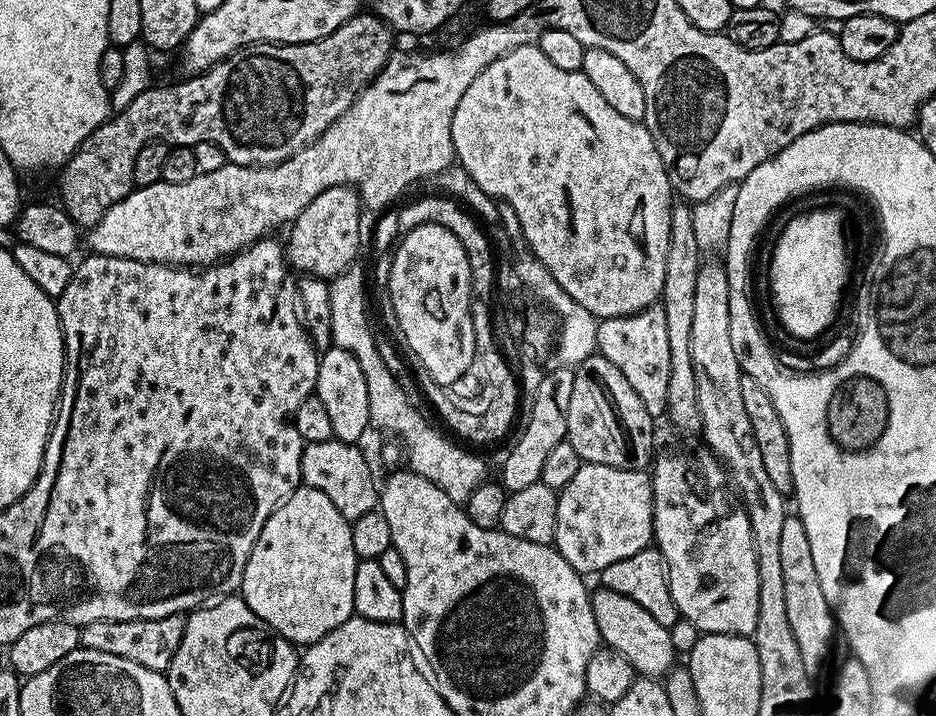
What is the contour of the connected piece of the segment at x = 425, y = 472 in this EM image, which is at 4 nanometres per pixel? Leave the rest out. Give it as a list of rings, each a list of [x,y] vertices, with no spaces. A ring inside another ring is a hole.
[[[360,266],[347,268],[330,284],[330,322],[332,323],[333,345],[342,350],[350,350],[362,366],[362,375],[366,378],[366,394],[370,394],[370,418],[375,427],[384,432],[393,432],[395,439],[402,445],[402,452],[408,455],[407,467],[422,478],[434,482],[446,498],[458,505],[468,503],[470,494],[485,483],[484,464],[472,452],[459,448],[452,440],[447,440],[436,428],[428,425],[428,420],[412,405],[410,397],[404,393],[402,385],[396,381],[394,373],[388,369],[380,348],[376,345],[376,336],[368,325],[368,304],[364,301],[364,272]]]

